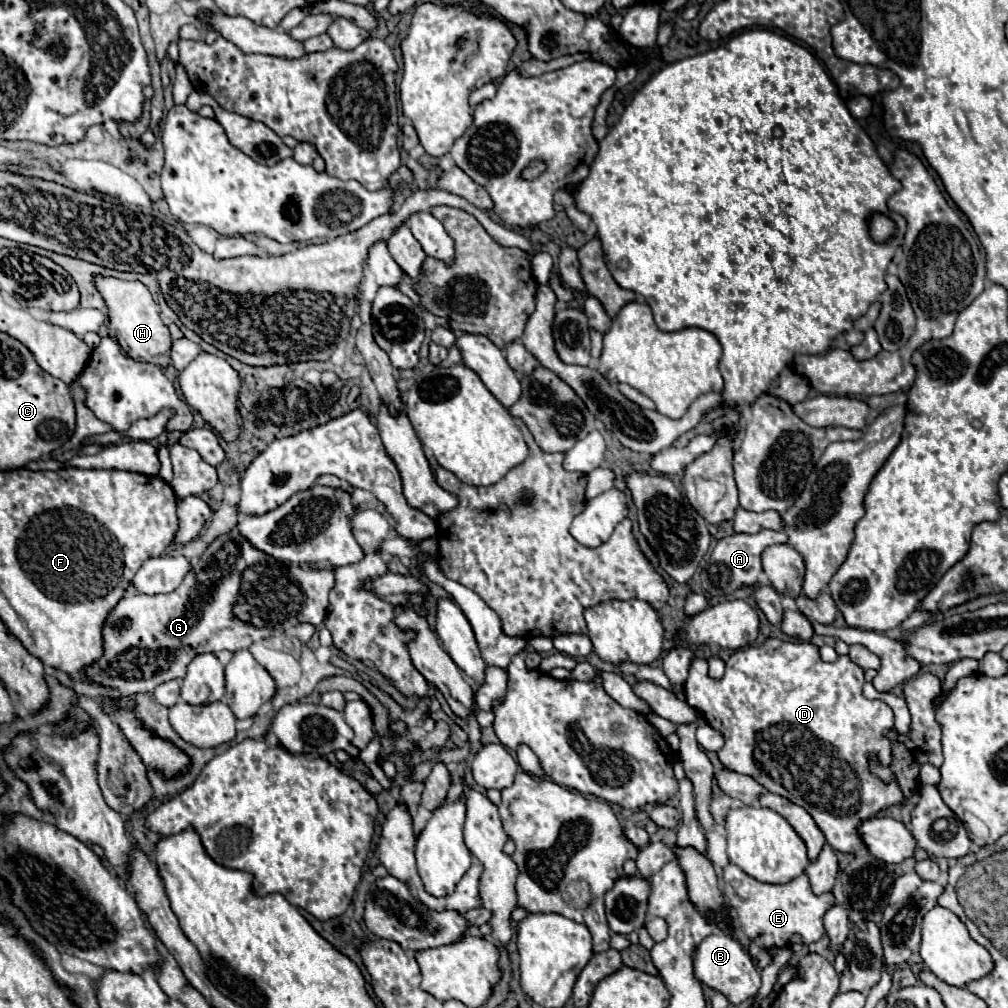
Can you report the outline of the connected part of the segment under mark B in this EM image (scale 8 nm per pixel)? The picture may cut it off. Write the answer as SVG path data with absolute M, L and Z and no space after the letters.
M716 932L716 934L710 934L708 938L704 938L694 948L692 962L694 962L694 976L702 984L710 986L712 990L722 992L728 998L728 1002L734 1006L756 996L756 992L760 990L760 974L758 974L752 958L750 958L750 954L742 948L742 944L738 940L734 940L728 934Z

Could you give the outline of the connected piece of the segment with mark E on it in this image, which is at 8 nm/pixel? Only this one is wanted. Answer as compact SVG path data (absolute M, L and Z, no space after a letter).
M736 864L724 866L720 874L720 886L724 898L734 908L736 926L754 942L758 948L782 948L790 946L792 938L800 938L802 944L818 942L824 936L822 918L834 906L834 894L824 892L816 896L810 890L806 874L786 884L764 884L742 872Z

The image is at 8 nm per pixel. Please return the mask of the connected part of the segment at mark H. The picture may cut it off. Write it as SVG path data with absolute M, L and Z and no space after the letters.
M96 274L94 286L100 292L108 312L110 312L110 330L116 334L116 340L122 344L122 350L138 362L154 362L156 366L170 364L170 332L160 320L158 304L154 302L148 288L138 280L120 280Z

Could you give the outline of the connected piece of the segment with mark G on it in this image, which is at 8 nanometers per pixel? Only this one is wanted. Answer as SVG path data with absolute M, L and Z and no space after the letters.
M230 530L228 534L218 536L204 552L200 562L194 566L192 572L186 574L178 590L170 594L136 594L130 598L122 598L116 608L108 614L102 626L102 656L84 668L84 678L92 686L112 688L118 692L114 698L118 702L118 710L112 714L114 722L120 726L124 736L130 740L134 750L142 756L144 764L164 778L176 778L190 766L190 756L174 746L170 740L156 736L152 730L144 728L144 724L134 716L136 696L142 692L150 692L162 682L184 678L186 666L190 658L198 652L220 652L230 650L238 652L250 648L250 644L270 638L274 632L294 628L298 622L308 622L312 626L322 624L328 614L328 592L334 588L334 574L330 570L306 570L304 574L292 574L290 568L282 562L274 562L274 558L266 558L260 550L254 550L250 542L246 542L238 530Z

